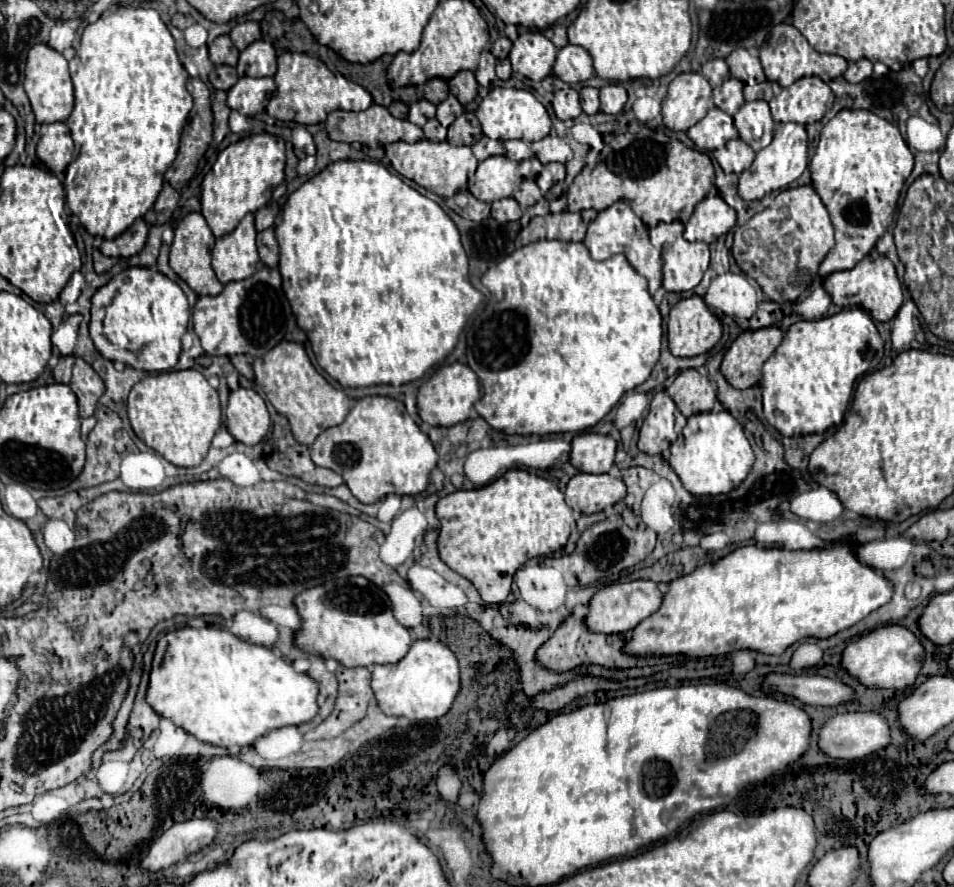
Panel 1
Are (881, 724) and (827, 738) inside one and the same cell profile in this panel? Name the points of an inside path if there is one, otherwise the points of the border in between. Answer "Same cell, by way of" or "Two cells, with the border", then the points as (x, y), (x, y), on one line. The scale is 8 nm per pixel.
Same cell, by way of (854, 729)

